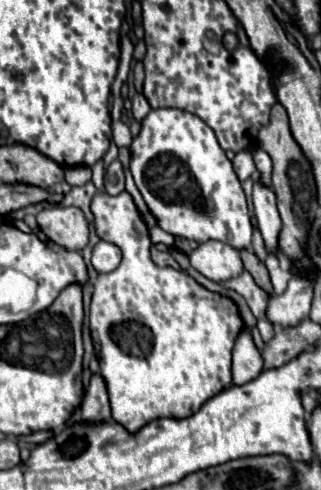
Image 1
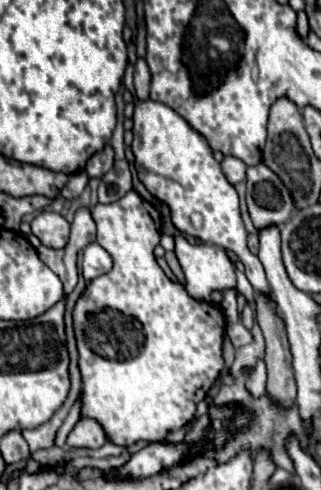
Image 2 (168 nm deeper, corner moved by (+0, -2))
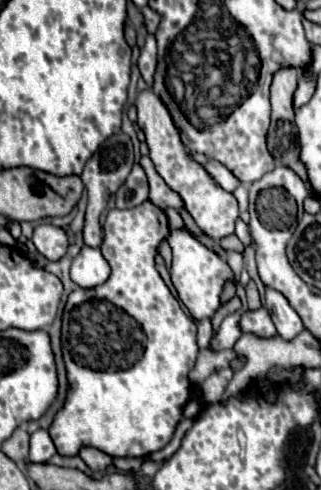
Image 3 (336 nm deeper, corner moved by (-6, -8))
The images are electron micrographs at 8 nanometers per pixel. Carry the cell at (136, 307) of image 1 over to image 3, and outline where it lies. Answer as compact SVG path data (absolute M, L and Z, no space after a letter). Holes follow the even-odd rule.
M150 200L128 210L110 210L104 222L100 250L112 268L112 274L104 284L90 290L76 288L68 296L64 306L64 362L70 390L64 410L56 414L48 430L56 450L64 456L74 456L80 446L90 444L110 456L144 458L164 448L172 440L178 422L184 418L184 406L194 394L188 372L198 358L198 328L156 270L154 256L168 232L170 228L164 210Z

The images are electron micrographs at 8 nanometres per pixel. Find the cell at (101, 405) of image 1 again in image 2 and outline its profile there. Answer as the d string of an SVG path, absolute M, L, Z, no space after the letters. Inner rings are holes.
M82 418L68 434L66 444L70 448L100 448L106 444L106 434L96 420Z

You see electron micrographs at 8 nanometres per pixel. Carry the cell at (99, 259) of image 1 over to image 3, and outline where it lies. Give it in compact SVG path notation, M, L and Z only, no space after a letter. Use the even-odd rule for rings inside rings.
M82 246L80 254L72 260L70 276L80 288L94 288L108 280L110 264L104 260L100 248Z

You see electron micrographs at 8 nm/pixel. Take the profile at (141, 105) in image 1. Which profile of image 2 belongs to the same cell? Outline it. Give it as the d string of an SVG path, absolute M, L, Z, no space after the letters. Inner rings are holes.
M138 58L136 62L136 72L134 72L134 86L136 86L136 96L140 100L148 98L148 90L150 90L150 70L144 58Z

